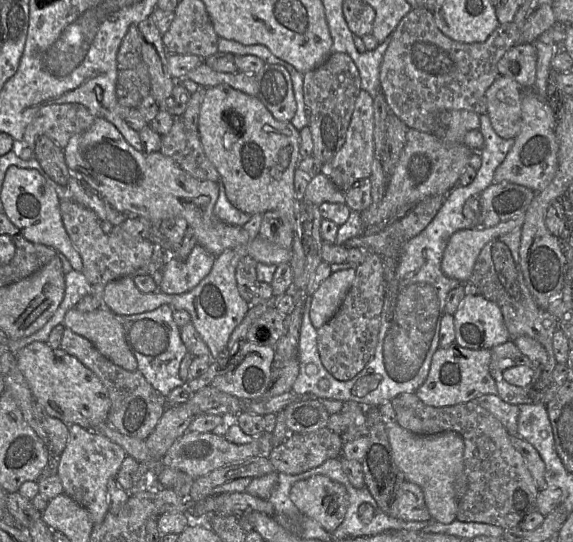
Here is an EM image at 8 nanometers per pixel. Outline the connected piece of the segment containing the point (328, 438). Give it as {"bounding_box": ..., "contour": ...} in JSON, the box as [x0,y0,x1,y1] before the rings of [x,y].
{"bounding_box":[267,426,343,475],"contour":[[[326,426],[306,434],[289,434],[282,444],[271,449],[267,458],[275,472],[297,475],[320,466],[326,460],[339,458],[342,456],[343,445],[341,435]]]}

